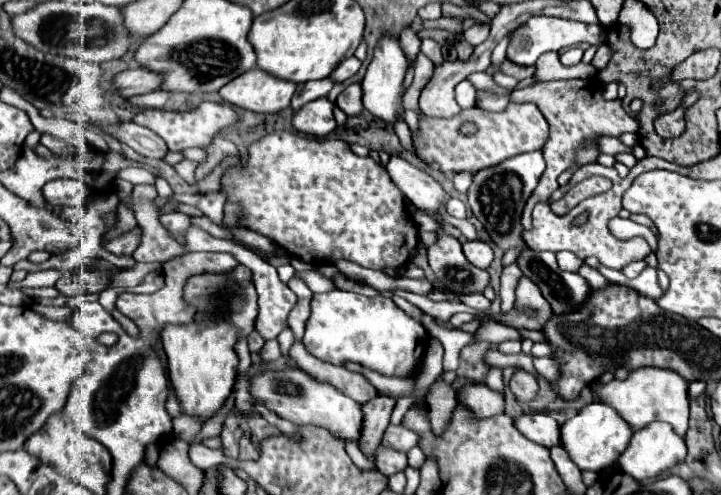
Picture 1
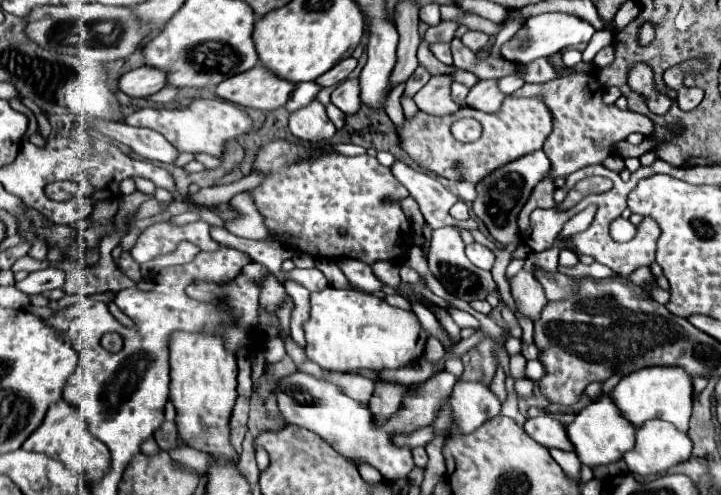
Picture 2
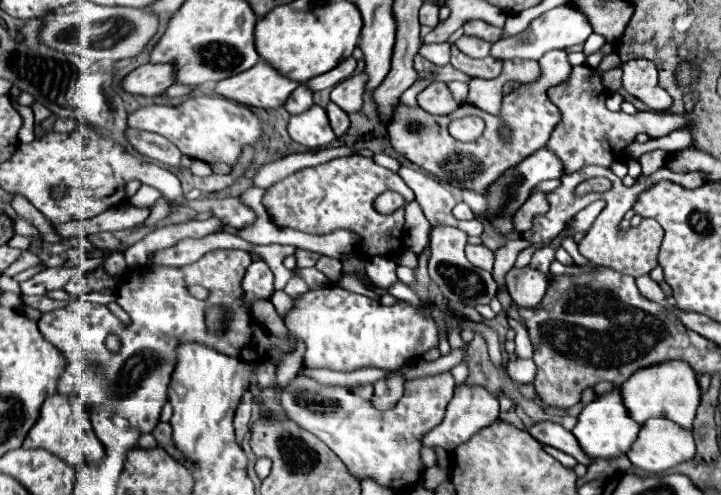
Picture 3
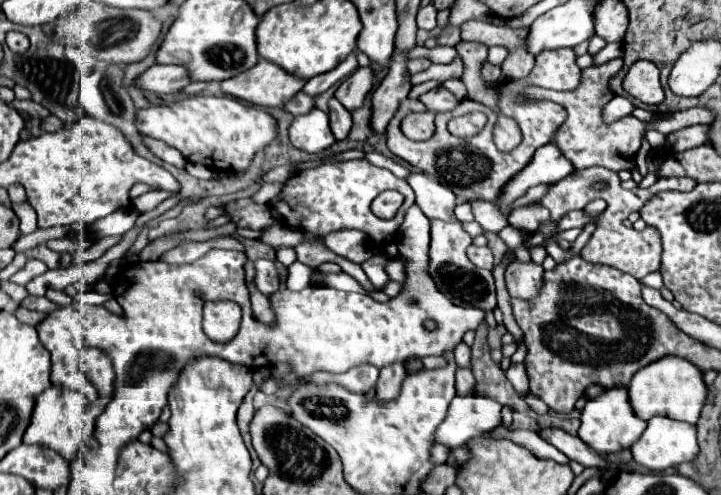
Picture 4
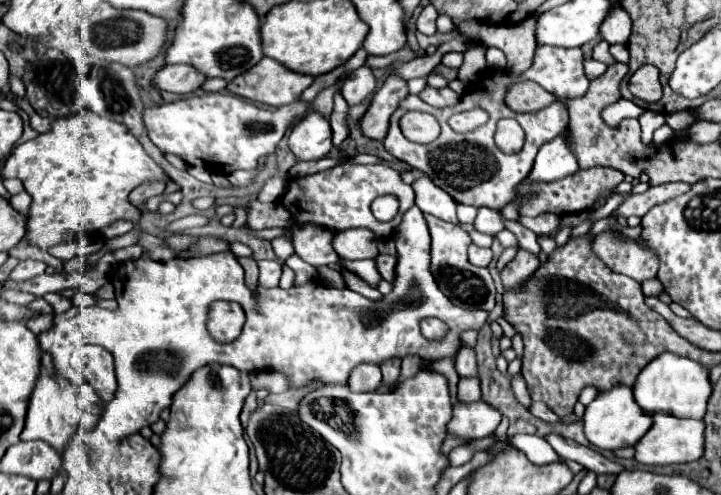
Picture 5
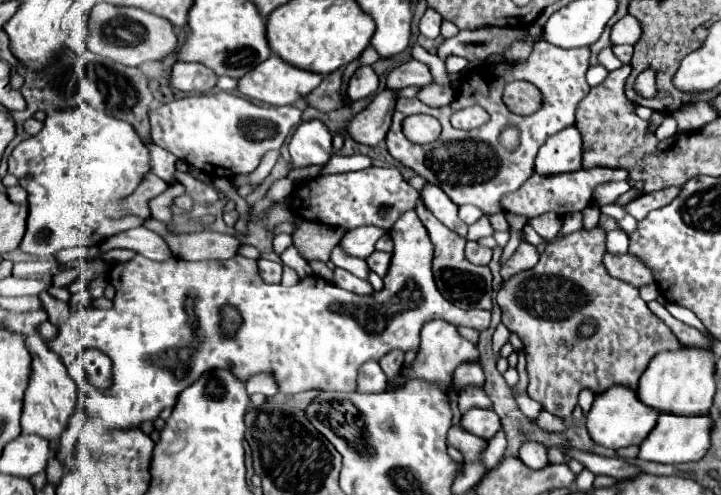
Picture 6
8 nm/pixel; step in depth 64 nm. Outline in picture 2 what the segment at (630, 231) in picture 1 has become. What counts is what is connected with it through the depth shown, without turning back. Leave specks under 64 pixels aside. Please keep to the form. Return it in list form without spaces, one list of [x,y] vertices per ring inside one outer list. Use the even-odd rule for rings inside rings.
[[[618,217],[610,224],[610,235],[618,242],[626,242],[631,240],[637,231],[637,227],[634,226],[629,219]]]

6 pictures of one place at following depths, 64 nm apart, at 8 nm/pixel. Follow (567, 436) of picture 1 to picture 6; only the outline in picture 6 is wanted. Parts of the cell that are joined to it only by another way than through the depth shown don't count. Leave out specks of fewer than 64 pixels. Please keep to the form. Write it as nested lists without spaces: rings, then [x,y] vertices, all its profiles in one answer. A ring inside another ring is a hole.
[[[612,386],[608,392],[596,394],[592,410],[586,416],[586,428],[592,440],[596,440],[596,444],[618,450],[624,446],[640,444],[650,434],[650,430],[656,426],[658,416],[660,412],[656,408],[650,408],[644,402],[640,402],[636,390],[628,386]]]

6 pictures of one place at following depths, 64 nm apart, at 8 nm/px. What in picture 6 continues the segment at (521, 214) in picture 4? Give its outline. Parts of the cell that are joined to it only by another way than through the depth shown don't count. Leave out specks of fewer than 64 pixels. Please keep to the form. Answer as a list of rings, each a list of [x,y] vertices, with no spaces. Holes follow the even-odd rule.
[[[542,214],[542,216],[536,216],[530,220],[530,226],[542,236],[546,238],[548,242],[556,238],[556,234],[560,232],[562,228],[562,220],[558,214]]]

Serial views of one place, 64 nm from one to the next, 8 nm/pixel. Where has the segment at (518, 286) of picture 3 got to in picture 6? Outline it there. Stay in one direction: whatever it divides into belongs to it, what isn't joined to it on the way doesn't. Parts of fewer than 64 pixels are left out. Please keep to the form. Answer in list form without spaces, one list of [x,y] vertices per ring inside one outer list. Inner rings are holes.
[[[522,242],[522,244],[518,246],[518,250],[502,264],[500,274],[502,274],[504,280],[508,280],[508,278],[514,276],[516,272],[522,272],[522,270],[528,270],[528,268],[536,266],[536,260],[538,260],[538,250],[536,250],[536,246],[532,246],[532,244],[528,244],[528,242]]]

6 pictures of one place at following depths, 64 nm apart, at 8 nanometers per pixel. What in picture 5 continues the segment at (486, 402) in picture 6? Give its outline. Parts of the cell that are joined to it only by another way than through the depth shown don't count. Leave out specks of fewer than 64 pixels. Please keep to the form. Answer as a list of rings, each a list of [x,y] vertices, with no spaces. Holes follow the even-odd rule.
[[[460,378],[460,382],[458,382],[458,400],[462,400],[462,402],[482,400],[480,380],[478,378]]]

